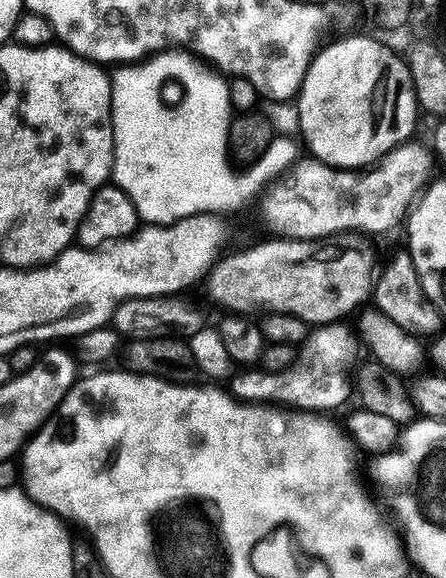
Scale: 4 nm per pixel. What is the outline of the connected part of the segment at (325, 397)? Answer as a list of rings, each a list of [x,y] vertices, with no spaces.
[[[339,322],[315,327],[297,349],[294,361],[282,372],[267,372],[260,368],[237,371],[228,384],[231,395],[244,402],[261,402],[319,414],[340,407],[349,396],[351,399],[352,373],[359,363],[360,340],[355,329],[347,324]]]

